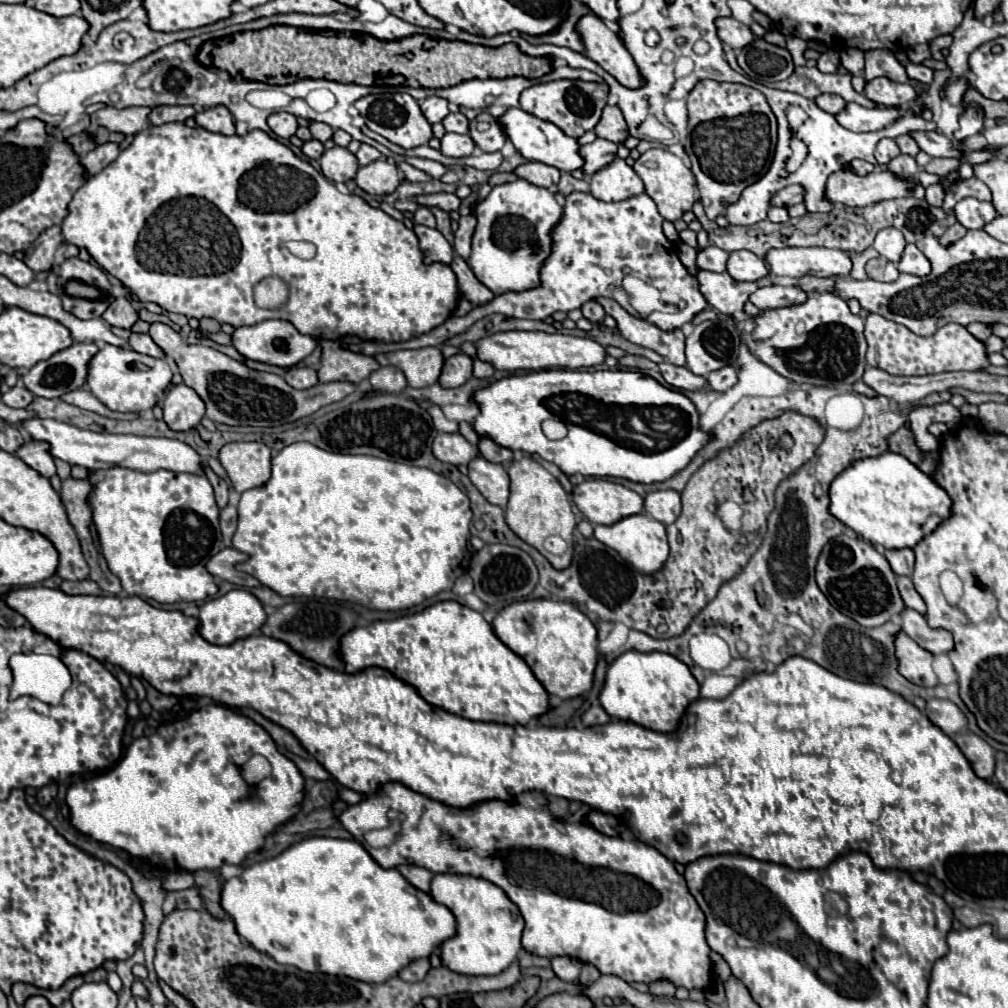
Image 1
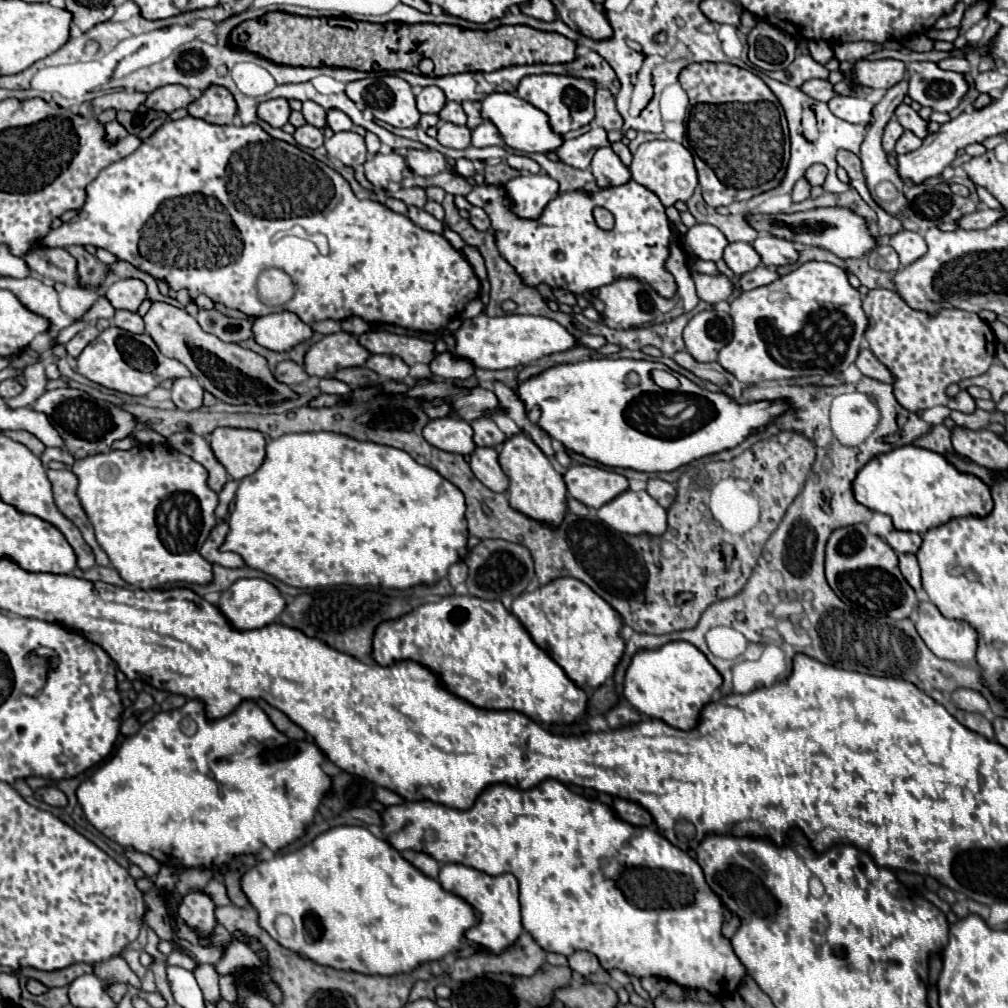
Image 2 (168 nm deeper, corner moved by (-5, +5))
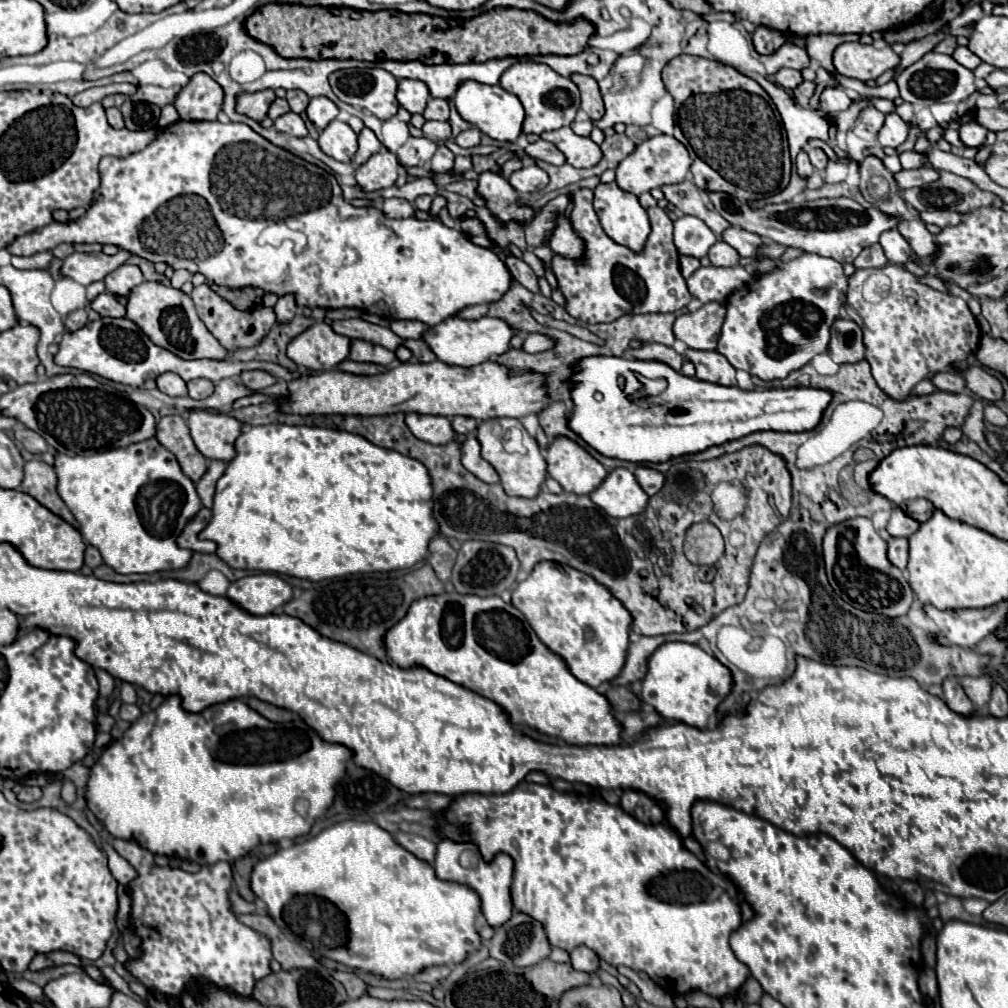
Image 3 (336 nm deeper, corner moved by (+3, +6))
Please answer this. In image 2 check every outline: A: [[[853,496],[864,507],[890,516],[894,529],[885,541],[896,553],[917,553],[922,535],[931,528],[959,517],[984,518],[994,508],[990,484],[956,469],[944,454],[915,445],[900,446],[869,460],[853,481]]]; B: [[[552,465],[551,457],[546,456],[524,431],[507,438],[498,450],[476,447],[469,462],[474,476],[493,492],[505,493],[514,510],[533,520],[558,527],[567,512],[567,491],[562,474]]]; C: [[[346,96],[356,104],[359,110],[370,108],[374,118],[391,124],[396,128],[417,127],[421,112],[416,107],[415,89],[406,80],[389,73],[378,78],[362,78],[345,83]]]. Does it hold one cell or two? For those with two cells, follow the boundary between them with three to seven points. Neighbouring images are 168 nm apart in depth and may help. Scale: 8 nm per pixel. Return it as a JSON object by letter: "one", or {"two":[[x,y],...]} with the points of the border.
{"A":{"two":[[894,529],[915,531],[921,535]]},"B":{"two":[[498,450],[497,460],[499,466],[508,479],[506,493]]},"C":"one"}

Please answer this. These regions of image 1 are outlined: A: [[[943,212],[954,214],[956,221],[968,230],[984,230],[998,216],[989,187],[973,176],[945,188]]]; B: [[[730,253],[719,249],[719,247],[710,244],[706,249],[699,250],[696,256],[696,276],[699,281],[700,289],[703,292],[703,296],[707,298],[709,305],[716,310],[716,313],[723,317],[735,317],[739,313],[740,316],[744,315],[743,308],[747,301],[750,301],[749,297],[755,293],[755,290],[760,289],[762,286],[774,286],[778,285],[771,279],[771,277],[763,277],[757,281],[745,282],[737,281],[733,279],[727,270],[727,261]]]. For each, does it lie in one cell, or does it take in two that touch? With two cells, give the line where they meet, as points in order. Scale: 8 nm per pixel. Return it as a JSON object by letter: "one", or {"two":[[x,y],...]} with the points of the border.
{"A":{"two":[[991,202],[967,196],[954,207],[954,213]]},"B":{"two":[[697,270],[711,271],[725,272]]}}

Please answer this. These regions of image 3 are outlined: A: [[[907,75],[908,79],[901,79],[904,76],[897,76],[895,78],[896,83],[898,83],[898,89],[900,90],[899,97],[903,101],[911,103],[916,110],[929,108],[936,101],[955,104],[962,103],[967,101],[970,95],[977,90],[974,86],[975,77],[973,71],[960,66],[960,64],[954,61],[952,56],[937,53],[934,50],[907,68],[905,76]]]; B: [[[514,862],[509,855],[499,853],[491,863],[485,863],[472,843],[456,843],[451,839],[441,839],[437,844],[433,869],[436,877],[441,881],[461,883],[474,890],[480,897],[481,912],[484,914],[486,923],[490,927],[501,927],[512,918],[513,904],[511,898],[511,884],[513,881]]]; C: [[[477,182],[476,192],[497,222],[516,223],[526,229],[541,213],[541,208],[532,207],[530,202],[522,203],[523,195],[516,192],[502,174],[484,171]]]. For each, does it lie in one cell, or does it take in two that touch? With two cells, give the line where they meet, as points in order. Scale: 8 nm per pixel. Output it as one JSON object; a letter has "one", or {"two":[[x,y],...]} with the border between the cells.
{"A":"one","B":"one","C":"one"}

